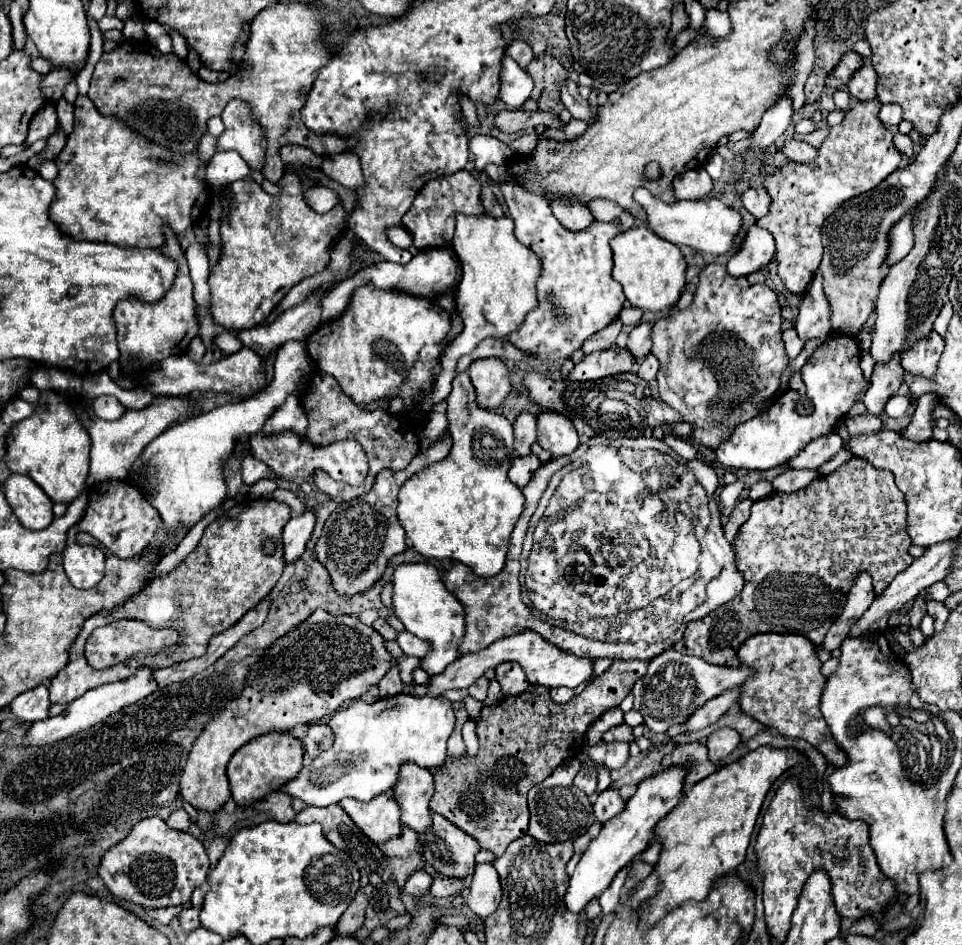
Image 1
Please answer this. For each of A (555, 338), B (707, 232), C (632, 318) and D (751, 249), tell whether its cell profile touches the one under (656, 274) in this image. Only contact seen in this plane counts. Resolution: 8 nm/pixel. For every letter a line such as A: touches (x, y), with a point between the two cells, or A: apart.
A: touches (612, 266)
B: touches (661, 236)
C: touches (638, 308)
D: apart

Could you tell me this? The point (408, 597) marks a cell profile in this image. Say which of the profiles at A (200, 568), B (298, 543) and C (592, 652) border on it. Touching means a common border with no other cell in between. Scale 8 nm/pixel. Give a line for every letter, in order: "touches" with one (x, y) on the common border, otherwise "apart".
A: apart
B: apart
C: touches (463, 610)

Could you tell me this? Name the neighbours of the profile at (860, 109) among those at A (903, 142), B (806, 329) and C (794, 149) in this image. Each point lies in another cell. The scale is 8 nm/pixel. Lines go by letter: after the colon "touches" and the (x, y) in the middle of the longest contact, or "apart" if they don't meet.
A: touches (896, 148)
B: touches (810, 284)
C: touches (808, 162)

